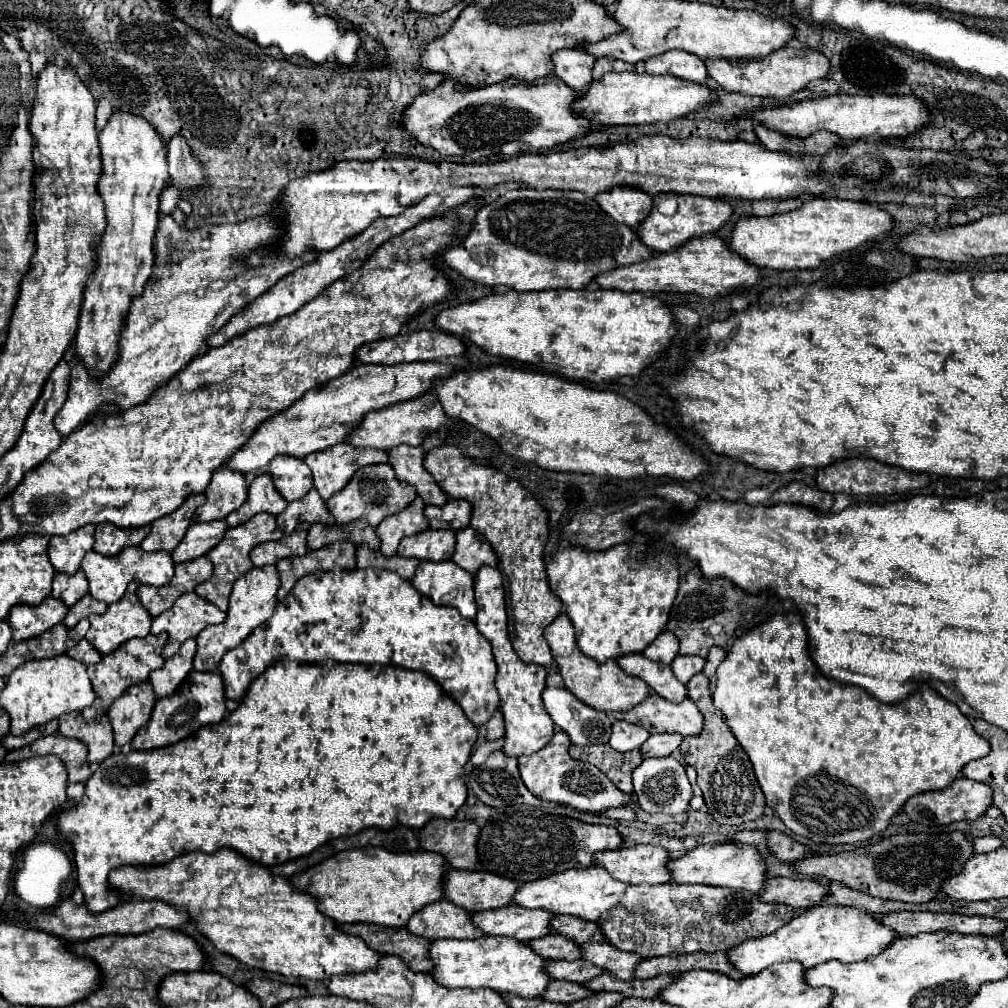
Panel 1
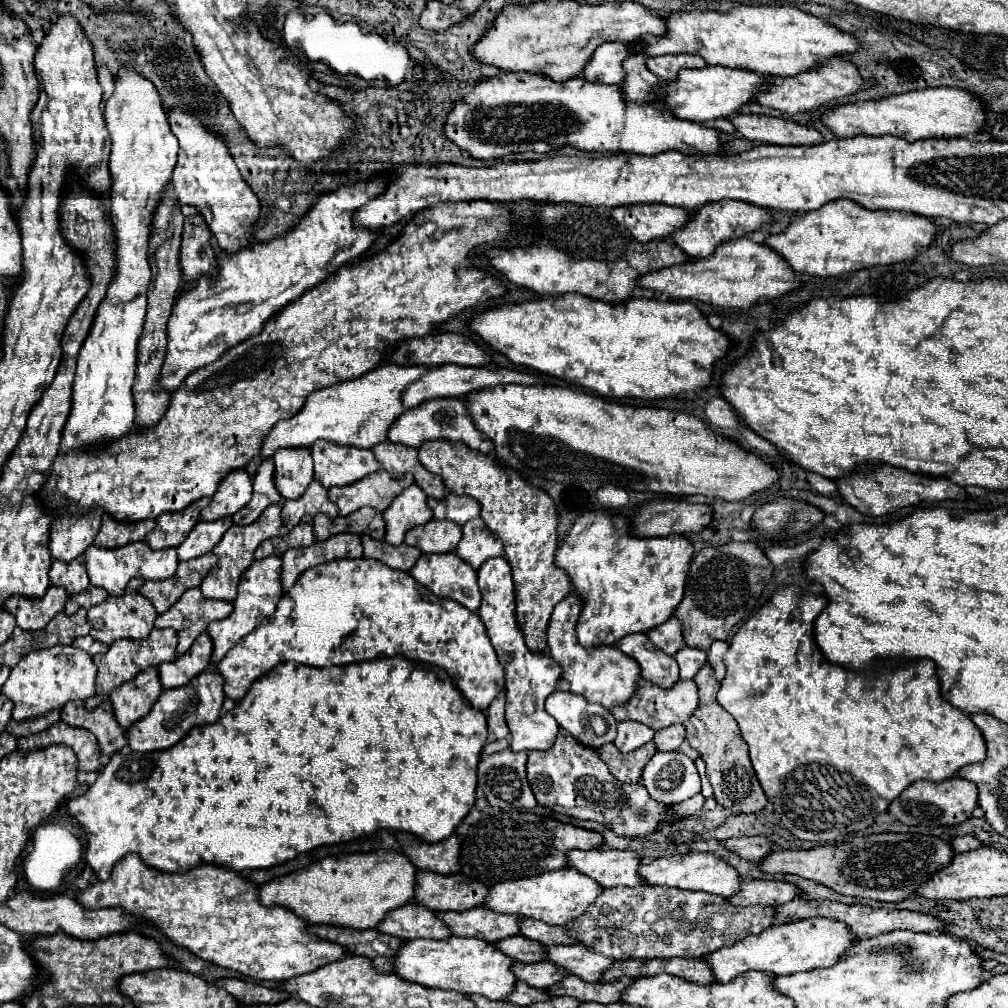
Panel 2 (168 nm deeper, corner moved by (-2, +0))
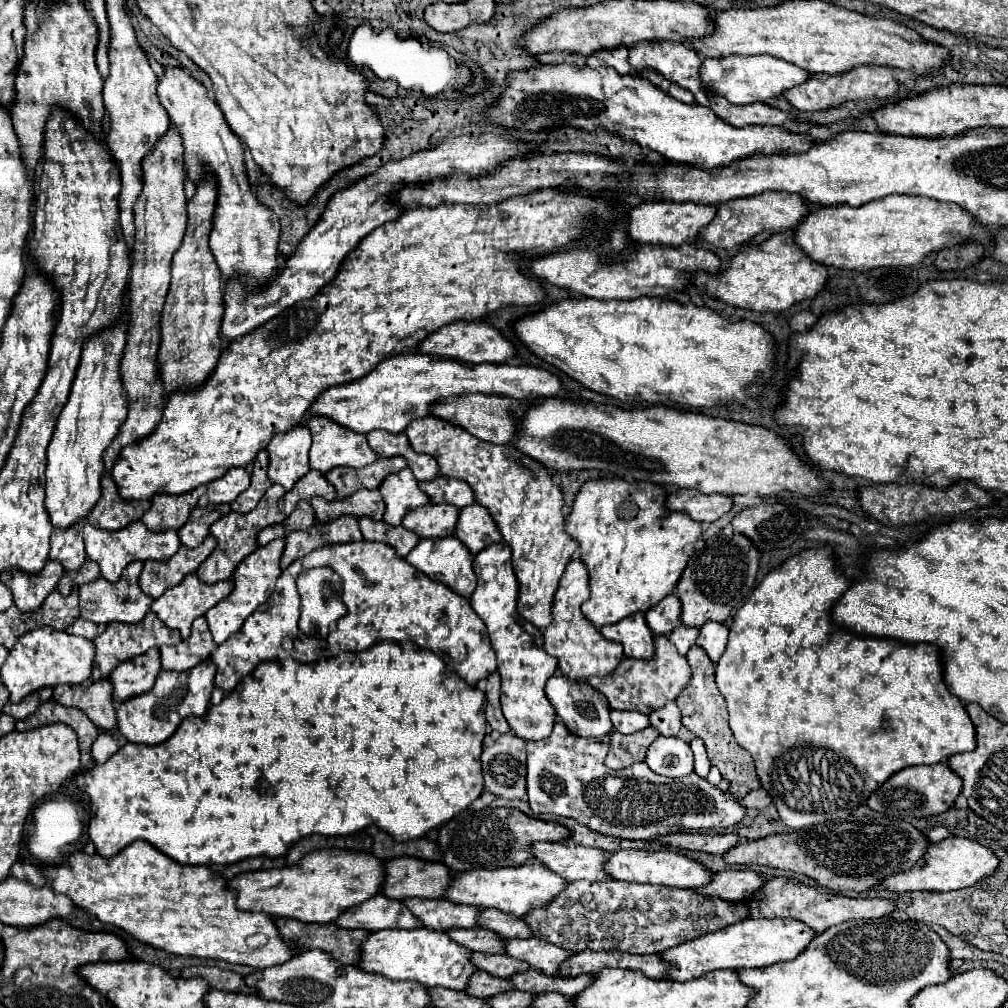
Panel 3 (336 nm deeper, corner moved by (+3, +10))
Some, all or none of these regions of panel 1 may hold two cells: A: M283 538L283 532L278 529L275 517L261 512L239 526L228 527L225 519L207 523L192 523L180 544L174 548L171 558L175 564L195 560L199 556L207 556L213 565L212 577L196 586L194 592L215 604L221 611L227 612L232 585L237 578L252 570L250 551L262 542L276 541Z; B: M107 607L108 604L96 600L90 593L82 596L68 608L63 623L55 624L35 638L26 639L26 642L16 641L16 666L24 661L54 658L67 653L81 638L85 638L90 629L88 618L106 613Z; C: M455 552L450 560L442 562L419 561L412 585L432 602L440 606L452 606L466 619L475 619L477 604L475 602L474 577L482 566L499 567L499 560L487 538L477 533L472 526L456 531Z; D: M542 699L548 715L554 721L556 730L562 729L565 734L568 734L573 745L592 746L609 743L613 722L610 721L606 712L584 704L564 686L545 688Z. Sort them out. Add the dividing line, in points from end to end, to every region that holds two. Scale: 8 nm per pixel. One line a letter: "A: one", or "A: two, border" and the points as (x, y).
A: two, border (228, 527), (221, 540), (207, 555)
B: two, border (87, 619), (82, 617), (70, 628), (63, 624)
C: two, border (451, 558), (455, 563), (474, 575)
D: one

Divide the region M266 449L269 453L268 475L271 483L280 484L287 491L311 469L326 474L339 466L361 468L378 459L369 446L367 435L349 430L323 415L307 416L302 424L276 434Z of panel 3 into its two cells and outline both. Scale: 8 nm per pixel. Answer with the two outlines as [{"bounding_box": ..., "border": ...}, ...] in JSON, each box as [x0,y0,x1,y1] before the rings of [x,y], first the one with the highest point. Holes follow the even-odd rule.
[{"bounding_box":[305,415,378,474],"border":[[[323,415],[307,416],[305,423],[312,435],[312,446],[309,451],[310,468],[312,470],[326,474],[329,470],[339,466],[361,468],[375,463],[375,460],[378,459],[373,449],[370,448],[365,434],[358,434],[358,432],[349,430],[349,428],[337,424],[335,420],[328,419]]]},{"bounding_box":[267,422,312,490],"border":[[[303,422],[287,432],[276,434],[267,446],[269,453],[268,475],[271,483],[291,490],[310,468],[309,451],[312,435]]]}]

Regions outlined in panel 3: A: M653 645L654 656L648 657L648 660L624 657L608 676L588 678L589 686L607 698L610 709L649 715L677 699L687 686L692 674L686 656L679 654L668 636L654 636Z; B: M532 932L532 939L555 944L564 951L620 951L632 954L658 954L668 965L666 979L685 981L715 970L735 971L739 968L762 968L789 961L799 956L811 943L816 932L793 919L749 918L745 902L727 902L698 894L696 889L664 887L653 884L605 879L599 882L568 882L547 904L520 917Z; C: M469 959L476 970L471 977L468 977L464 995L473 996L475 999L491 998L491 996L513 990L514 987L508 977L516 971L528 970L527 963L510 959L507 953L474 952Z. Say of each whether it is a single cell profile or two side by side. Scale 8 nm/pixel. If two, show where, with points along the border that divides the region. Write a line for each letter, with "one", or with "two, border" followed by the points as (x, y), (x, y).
A: one
B: two, border (748, 917), (720, 929), (709, 931), (693, 939), (667, 947), (657, 953)
C: two, border (476, 970), (478, 969), (487, 974), (507, 979)

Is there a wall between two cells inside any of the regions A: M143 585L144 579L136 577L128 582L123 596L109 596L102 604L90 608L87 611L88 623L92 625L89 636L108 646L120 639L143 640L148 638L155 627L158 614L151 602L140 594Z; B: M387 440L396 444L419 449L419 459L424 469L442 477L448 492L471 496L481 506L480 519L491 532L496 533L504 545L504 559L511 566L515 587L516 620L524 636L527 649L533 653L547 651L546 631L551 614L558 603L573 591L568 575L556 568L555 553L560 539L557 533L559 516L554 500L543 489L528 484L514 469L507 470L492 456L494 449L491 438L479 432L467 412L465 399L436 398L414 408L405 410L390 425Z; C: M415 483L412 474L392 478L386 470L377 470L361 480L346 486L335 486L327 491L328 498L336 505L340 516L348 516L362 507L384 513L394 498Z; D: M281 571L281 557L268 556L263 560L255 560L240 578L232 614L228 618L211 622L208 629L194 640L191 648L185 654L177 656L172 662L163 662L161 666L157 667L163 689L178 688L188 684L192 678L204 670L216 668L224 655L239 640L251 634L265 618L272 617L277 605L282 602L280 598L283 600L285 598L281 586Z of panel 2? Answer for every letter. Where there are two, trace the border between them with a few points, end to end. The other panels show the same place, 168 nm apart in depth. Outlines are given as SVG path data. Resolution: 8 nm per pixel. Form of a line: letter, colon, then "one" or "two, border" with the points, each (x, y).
A: one
B: two, border (419, 449), (427, 440), (443, 438), (452, 442), (461, 442), (472, 449), (491, 454)
C: one
D: two, border (205, 631), (212, 644), (210, 667)

